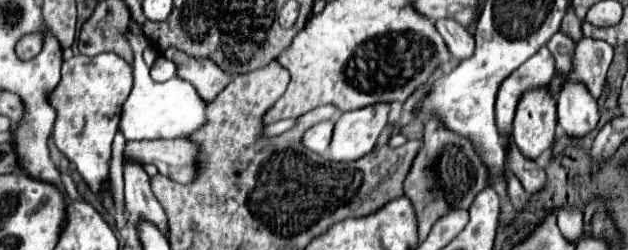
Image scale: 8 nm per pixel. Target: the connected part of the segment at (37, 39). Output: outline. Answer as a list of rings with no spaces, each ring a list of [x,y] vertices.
[[[38,32],[38,34],[26,34],[24,38],[20,38],[20,42],[16,44],[16,54],[18,58],[34,58],[36,54],[40,54],[44,46],[44,32]]]

